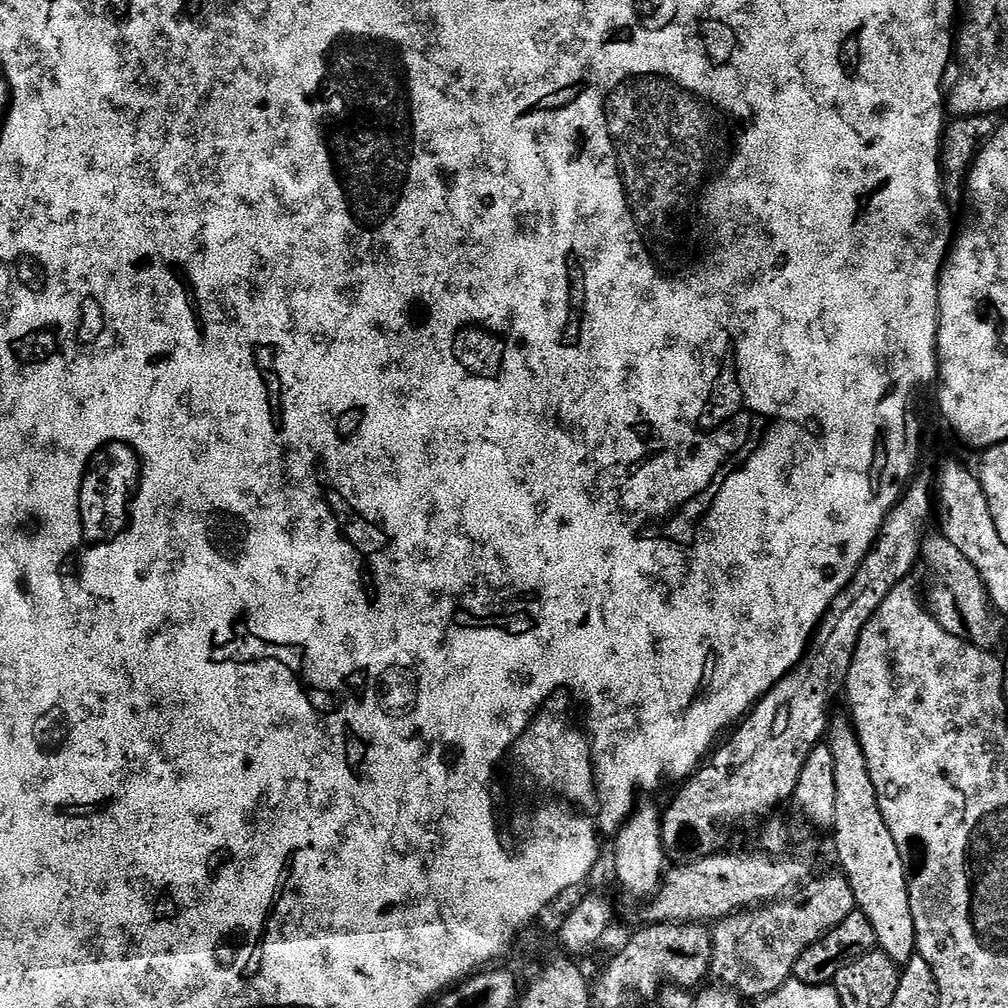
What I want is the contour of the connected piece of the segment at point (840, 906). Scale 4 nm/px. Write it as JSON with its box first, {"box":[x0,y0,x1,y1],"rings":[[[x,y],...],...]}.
{"box":[710,870,857,998],"rings":[[[833,870],[829,876],[820,876],[815,880],[815,878],[809,879],[807,883],[796,889],[795,892],[784,897],[783,900],[775,900],[772,904],[765,904],[755,911],[745,910],[743,912],[738,912],[734,916],[727,916],[726,919],[719,921],[711,929],[712,934],[712,967],[710,969],[711,975],[717,976],[719,983],[723,987],[739,994],[741,997],[747,998],[747,996],[756,996],[755,998],[763,998],[770,995],[772,992],[778,990],[782,987],[788,980],[793,979],[792,967],[794,962],[798,962],[798,958],[802,958],[802,954],[812,945],[814,942],[818,942],[824,935],[829,932],[832,928],[837,928],[842,921],[849,916],[852,912],[857,911],[856,903],[854,902],[854,890],[850,890],[850,882],[845,878],[843,874],[839,871]]]}

